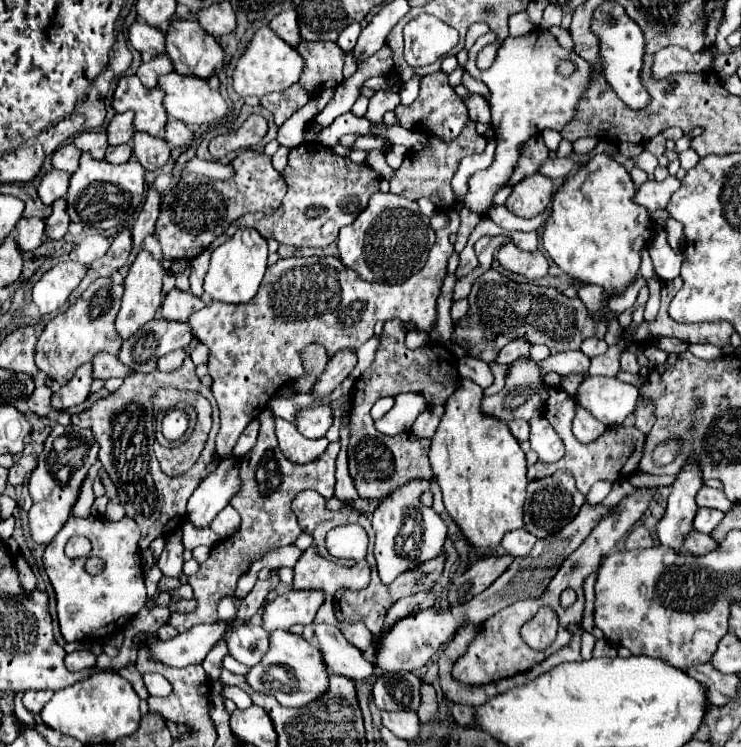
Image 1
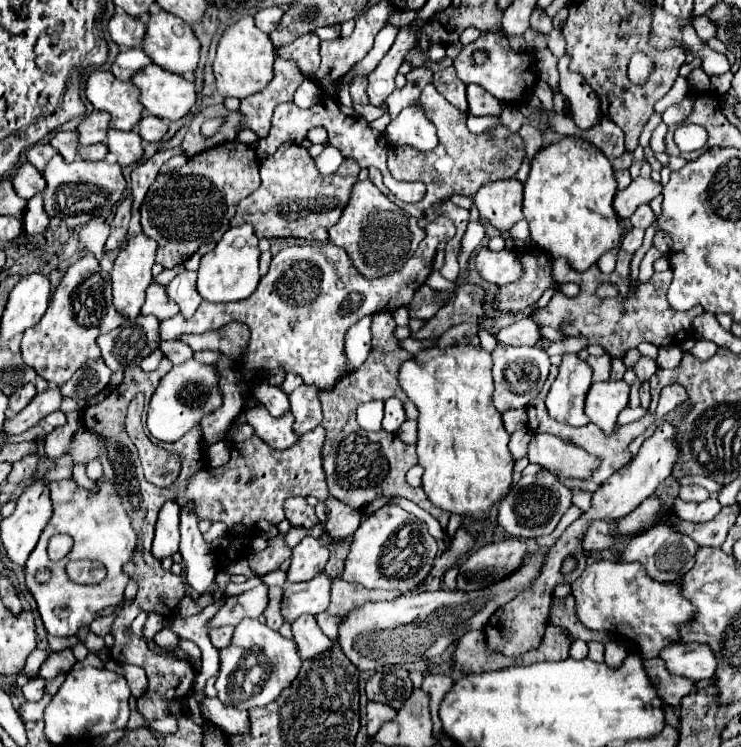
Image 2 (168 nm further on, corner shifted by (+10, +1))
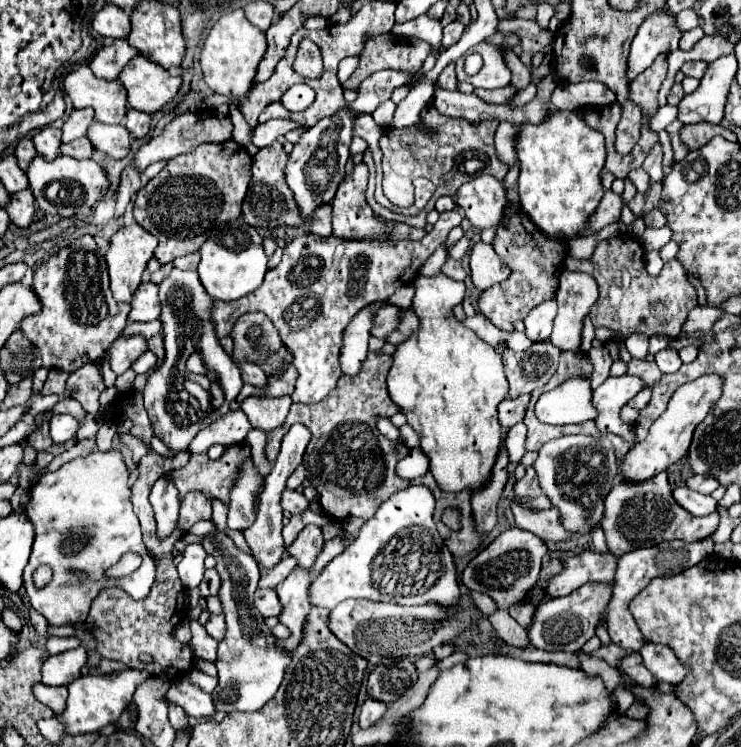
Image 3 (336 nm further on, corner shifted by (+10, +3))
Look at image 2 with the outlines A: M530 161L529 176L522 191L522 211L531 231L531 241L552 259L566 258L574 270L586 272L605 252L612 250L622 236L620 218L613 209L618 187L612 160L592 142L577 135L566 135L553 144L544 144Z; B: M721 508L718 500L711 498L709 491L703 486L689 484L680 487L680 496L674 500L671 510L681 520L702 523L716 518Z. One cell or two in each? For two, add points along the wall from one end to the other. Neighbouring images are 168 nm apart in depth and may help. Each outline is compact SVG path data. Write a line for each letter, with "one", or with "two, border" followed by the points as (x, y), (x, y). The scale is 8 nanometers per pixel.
A: one
B: two, border (679, 496), (688, 501), (695, 502), (709, 497)

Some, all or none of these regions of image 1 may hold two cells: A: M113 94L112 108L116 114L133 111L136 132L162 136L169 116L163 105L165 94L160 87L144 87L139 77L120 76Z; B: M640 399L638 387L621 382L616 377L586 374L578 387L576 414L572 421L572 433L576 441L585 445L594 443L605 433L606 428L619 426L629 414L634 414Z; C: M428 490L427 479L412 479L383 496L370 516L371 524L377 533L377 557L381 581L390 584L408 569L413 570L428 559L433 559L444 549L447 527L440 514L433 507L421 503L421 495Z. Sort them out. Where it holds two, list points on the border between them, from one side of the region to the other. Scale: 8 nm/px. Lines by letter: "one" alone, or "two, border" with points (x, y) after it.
A: one
B: two, border (577, 403), (592, 415), (606, 427)
C: one

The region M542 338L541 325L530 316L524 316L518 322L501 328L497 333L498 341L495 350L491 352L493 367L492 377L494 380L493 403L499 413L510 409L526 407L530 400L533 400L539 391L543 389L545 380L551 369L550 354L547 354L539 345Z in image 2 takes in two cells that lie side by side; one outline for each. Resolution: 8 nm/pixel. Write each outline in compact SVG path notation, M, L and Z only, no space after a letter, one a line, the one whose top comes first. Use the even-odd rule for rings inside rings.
M524 316L518 322L501 328L497 333L498 343L512 346L534 346L539 344L542 338L541 325L530 316Z
M497 343L495 350L491 352L493 367L492 377L494 380L493 403L499 413L510 409L526 407L539 391L543 389L545 380L551 369L550 354L547 354L540 345L534 346L512 346Z

